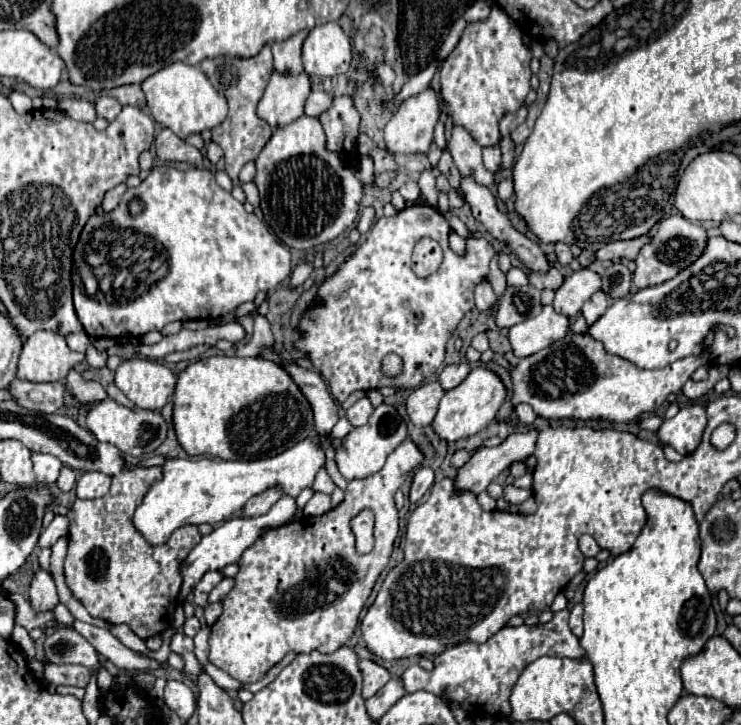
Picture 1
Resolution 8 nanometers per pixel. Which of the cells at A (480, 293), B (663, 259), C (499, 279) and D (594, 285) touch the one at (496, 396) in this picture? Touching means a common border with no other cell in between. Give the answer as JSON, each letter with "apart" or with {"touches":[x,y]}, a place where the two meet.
{"A":"apart","B":"apart","C":"apart","D":"apart"}

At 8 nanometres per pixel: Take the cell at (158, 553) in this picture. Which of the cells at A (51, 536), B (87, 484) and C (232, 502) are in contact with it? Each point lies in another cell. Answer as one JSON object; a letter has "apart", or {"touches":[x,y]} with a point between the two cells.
{"A":{"touches":[68,525]},"B":{"touches":[100,496]},"C":{"touches":[137,507]}}

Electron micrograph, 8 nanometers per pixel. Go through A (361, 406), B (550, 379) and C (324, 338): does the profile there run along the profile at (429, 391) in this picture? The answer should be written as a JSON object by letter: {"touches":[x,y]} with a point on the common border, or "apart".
{"A":"apart","B":"apart","C":{"touches":[420,384]}}

